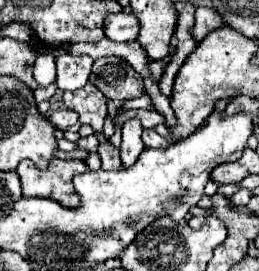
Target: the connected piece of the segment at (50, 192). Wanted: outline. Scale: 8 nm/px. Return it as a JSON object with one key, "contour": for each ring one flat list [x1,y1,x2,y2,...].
{"contour":[[28,159,20,161,18,175,22,179,22,195,54,199,68,209,78,209,80,195,74,191,72,177,86,171,86,163,78,159,52,159,46,169,36,169]]}

